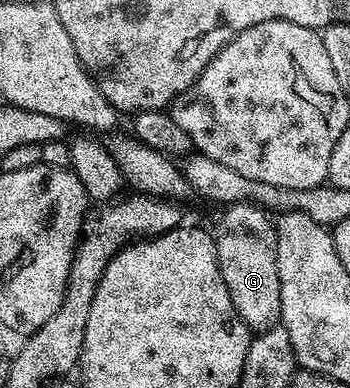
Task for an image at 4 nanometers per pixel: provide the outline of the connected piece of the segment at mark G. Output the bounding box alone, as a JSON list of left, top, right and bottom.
[216,203,281,330]

